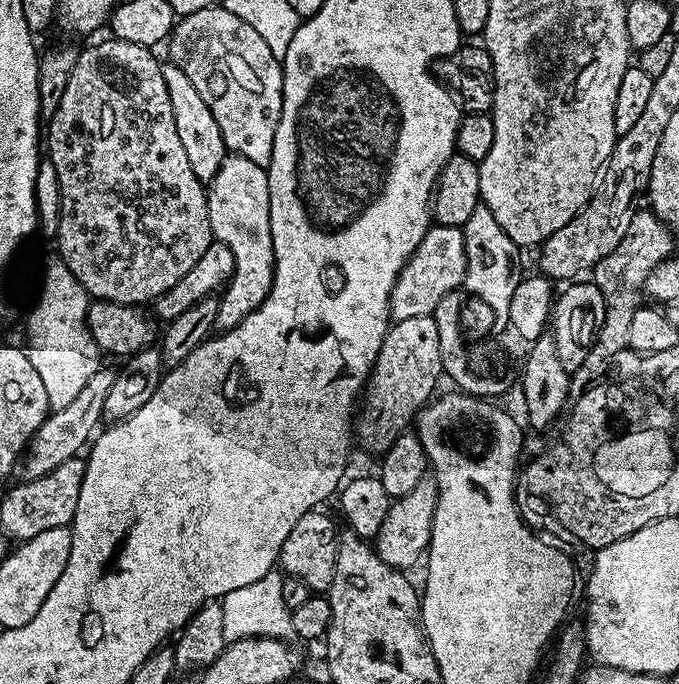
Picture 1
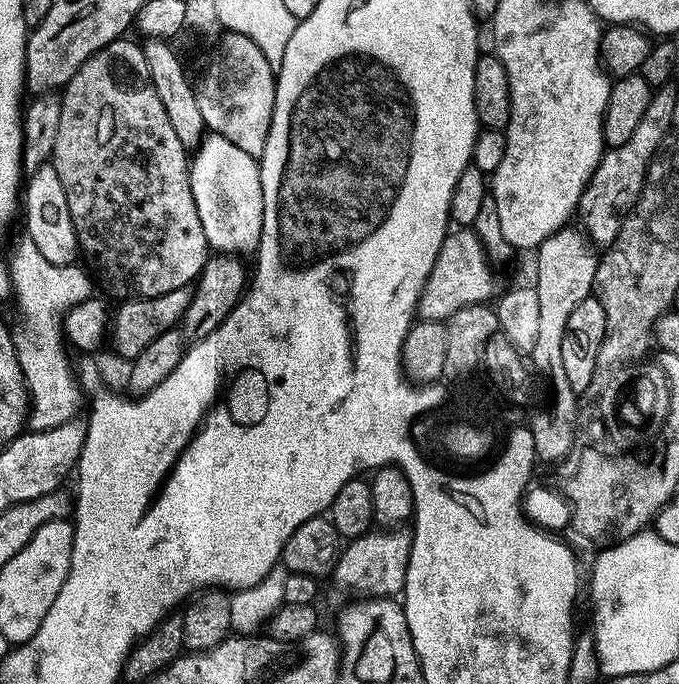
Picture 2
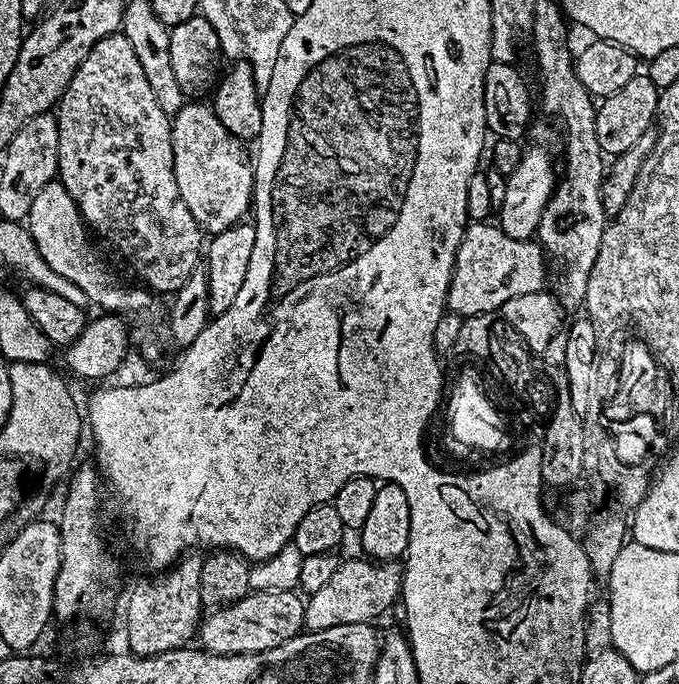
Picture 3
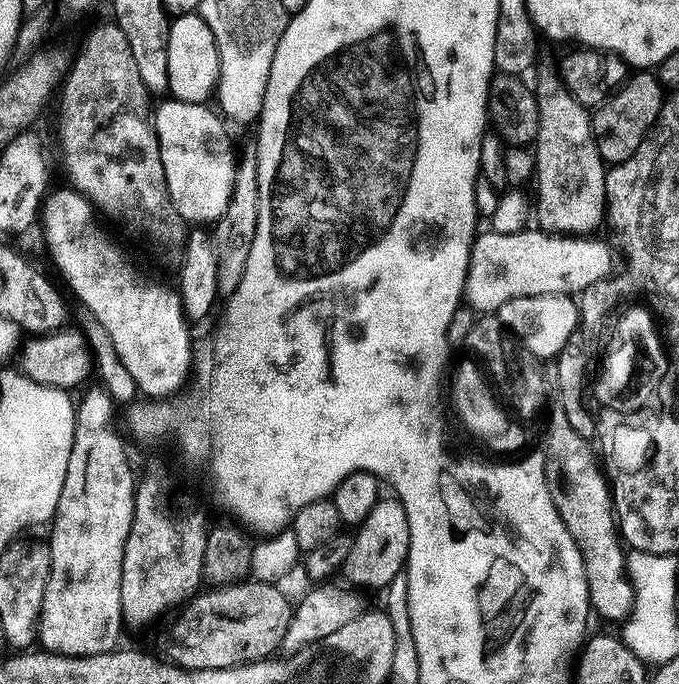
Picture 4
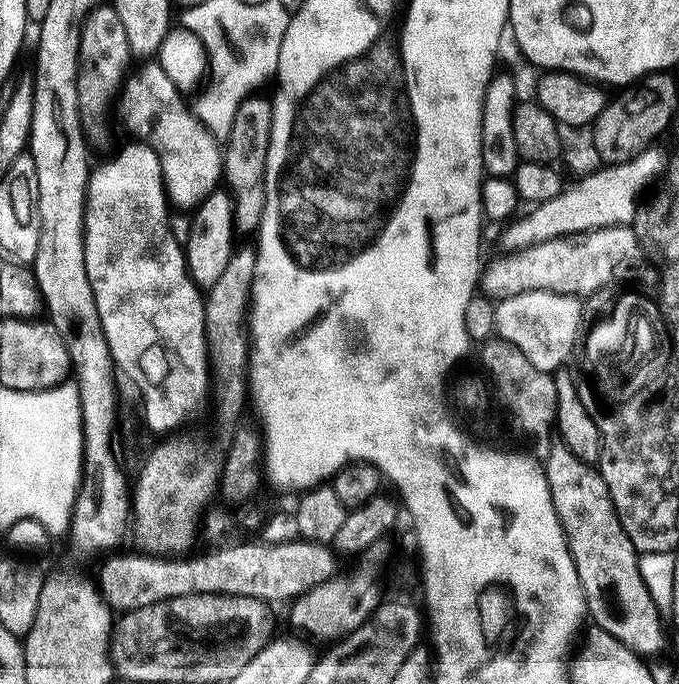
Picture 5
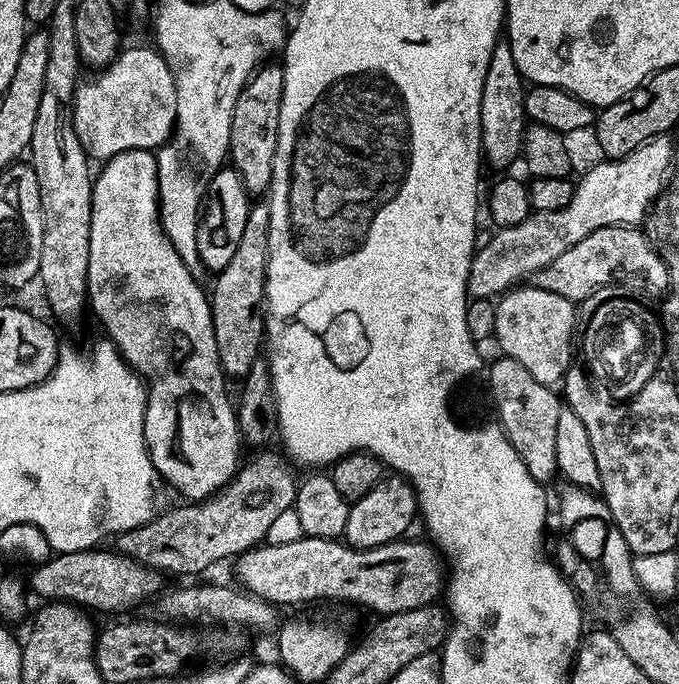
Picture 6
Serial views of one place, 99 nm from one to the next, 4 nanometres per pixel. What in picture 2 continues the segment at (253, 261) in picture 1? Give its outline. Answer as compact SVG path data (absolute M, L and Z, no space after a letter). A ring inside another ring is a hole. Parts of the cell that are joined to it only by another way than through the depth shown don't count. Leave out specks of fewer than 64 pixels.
M209 131L200 141L200 147L191 153L188 177L190 190L194 194L194 206L198 206L198 218L202 222L202 230L206 234L209 249L229 254L255 253L262 238L262 214L264 213L259 159L246 154L246 150L234 146L234 142Z

